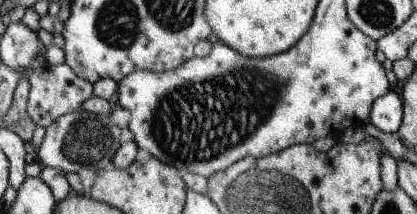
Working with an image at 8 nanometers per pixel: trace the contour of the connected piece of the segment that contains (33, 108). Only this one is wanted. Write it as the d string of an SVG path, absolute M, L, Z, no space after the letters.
M66 62L55 66L46 63L32 70L28 77L31 88L27 112L38 127L47 128L60 116L82 110L83 103L93 95L93 84L78 77Z

